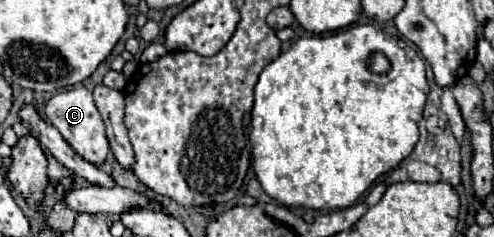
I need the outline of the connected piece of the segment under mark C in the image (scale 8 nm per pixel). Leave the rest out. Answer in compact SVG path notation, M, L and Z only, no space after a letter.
M75 87L63 93L53 95L47 103L45 103L45 115L49 119L49 123L65 137L65 141L73 147L73 151L77 155L81 155L85 161L93 163L93 165L101 165L107 159L109 153L109 141L105 135L105 123L95 107L93 95L85 89L85 87Z

